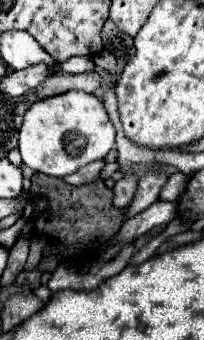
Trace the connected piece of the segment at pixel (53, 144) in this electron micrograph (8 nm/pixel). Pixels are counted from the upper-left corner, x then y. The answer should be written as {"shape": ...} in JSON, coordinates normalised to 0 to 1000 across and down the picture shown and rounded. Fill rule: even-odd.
{"shape":[[[343,265],[294,282],[176,294],[118,335],[88,435],[108,476],[167,506],[314,524],[382,494],[510,465],[559,429],[569,382],[520,335],[510,300],[461,276]]]}

